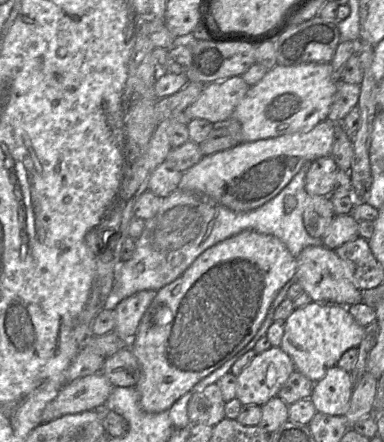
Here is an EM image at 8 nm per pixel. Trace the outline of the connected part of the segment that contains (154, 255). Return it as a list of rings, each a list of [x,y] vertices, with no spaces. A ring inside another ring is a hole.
[[[309,164],[304,165],[272,200],[247,212],[232,211],[202,194],[186,190],[177,189],[163,198],[157,214],[145,221],[141,236],[135,240],[132,258],[119,264],[106,309],[114,310],[120,301],[139,291],[160,290],[179,278],[208,248],[245,230],[277,237],[296,259],[306,247],[323,246],[323,241],[311,237],[303,224],[303,213],[309,197],[305,190],[308,168]],[[286,196],[294,196],[297,200],[296,208],[289,214],[285,213],[283,206]]]

